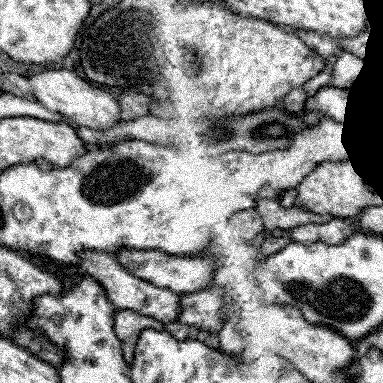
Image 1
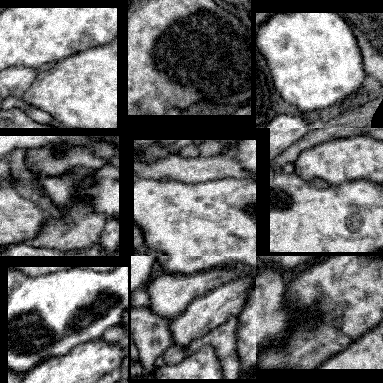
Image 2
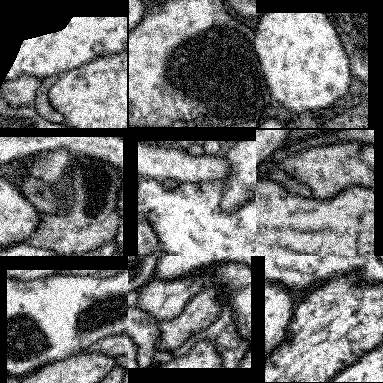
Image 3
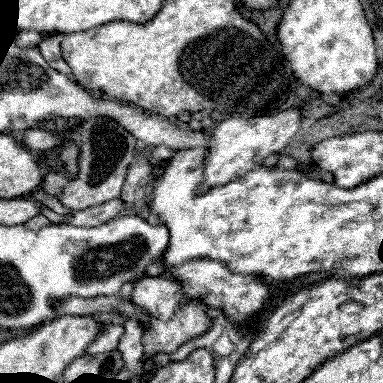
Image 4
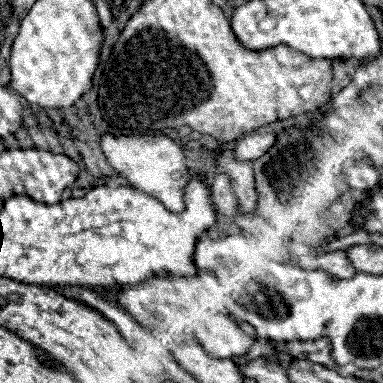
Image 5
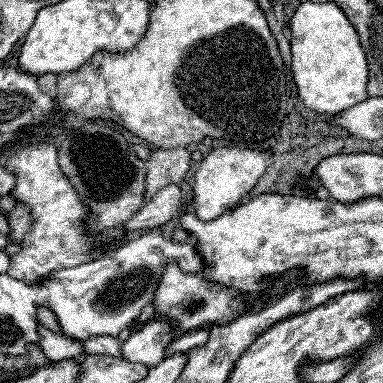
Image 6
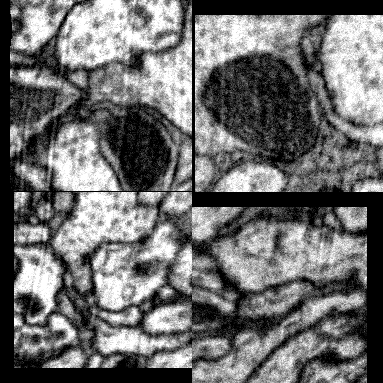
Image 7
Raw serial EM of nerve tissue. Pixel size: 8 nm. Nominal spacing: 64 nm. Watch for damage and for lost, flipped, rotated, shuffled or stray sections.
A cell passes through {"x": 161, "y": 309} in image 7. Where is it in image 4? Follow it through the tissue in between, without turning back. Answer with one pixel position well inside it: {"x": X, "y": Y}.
{"x": 157, "y": 298}

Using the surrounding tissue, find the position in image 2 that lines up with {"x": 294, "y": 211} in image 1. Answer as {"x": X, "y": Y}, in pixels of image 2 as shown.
{"x": 63, "y": 235}

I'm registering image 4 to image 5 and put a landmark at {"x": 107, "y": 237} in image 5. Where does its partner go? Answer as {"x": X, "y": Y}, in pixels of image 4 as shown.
{"x": 271, "y": 230}

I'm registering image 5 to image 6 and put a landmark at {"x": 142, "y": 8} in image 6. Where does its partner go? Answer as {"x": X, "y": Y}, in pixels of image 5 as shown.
{"x": 233, "y": 20}

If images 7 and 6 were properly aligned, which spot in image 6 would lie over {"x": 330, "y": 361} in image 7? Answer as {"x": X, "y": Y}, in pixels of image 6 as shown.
{"x": 328, "y": 351}

